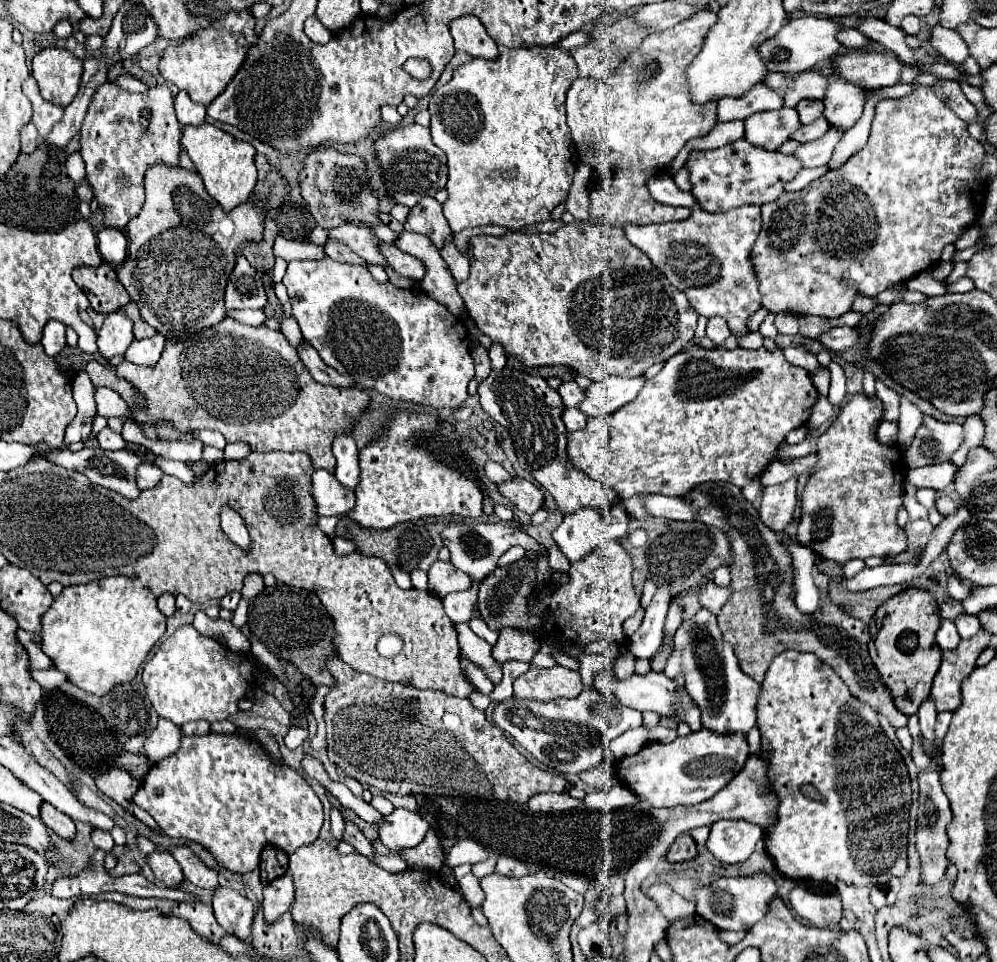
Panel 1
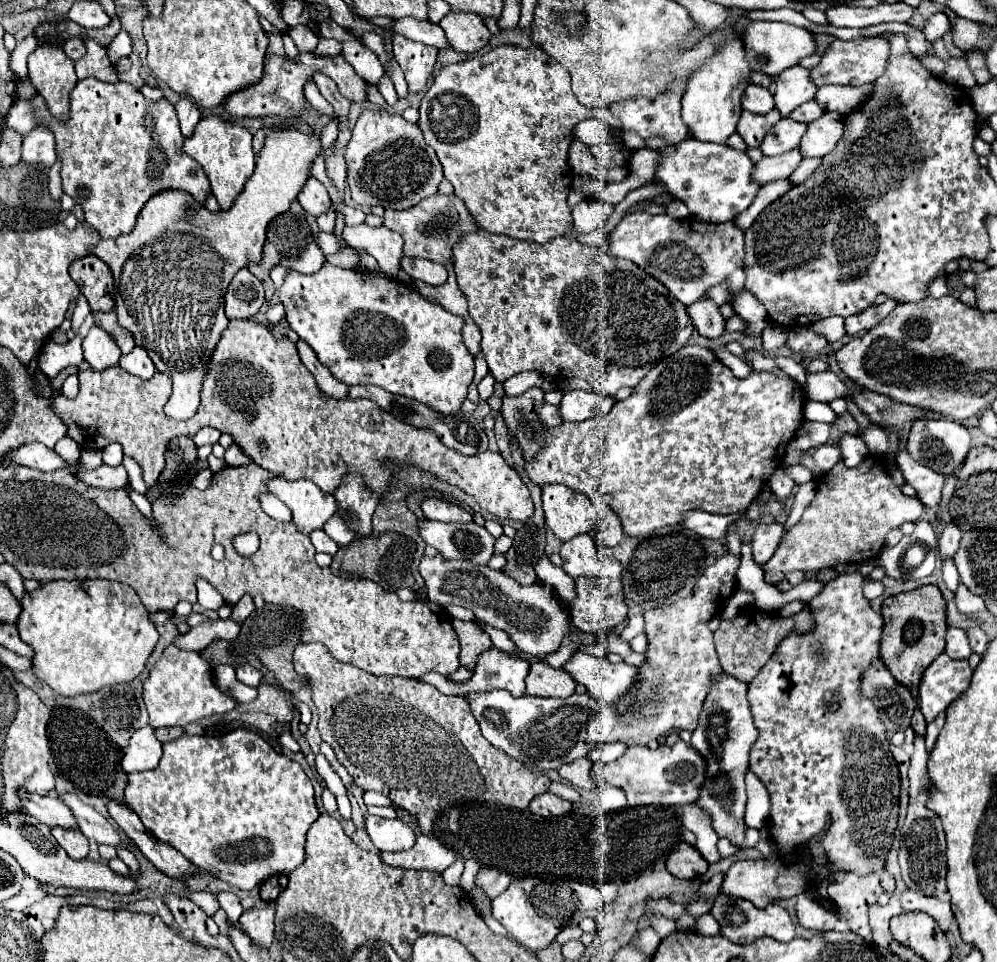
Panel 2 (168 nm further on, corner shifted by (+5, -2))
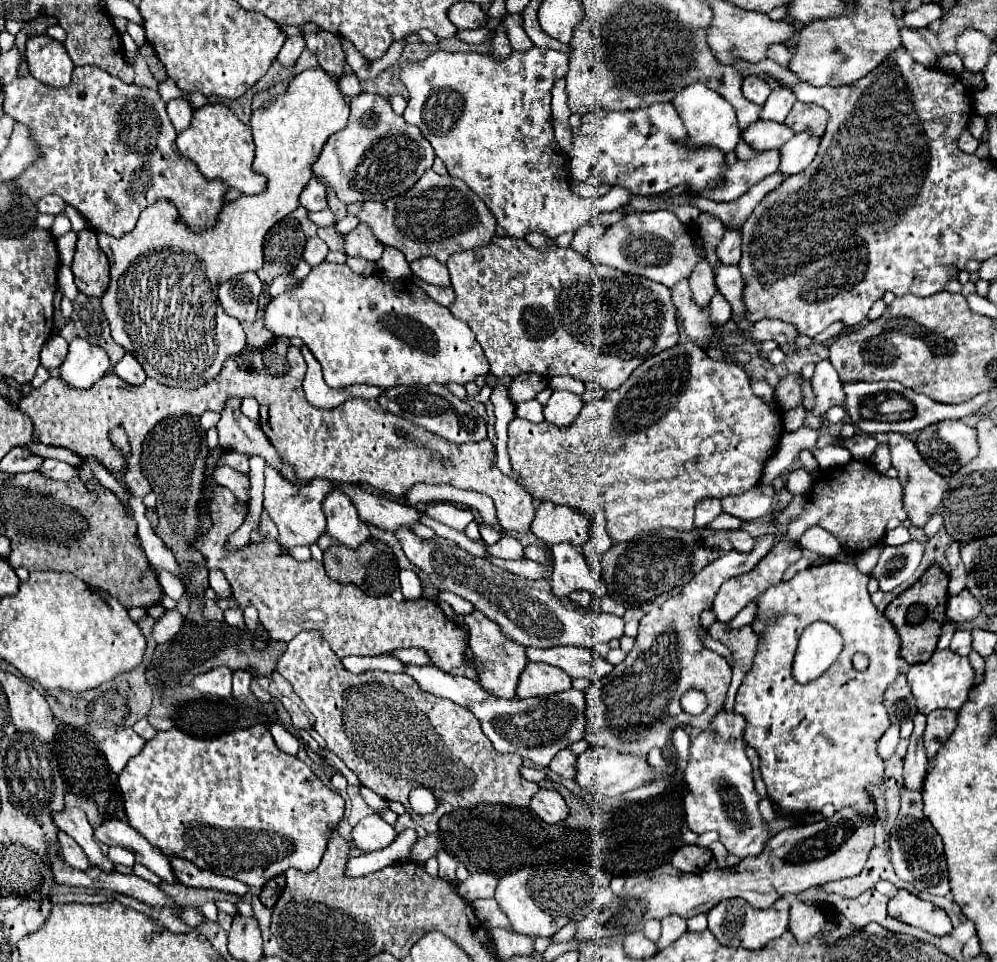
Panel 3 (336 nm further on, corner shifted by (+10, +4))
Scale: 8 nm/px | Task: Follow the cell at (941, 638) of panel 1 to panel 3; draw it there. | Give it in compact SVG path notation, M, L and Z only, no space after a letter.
M956 630L954 632L954 638L950 642L950 650L960 654L960 656L968 656L968 652L972 650L972 638L970 638L970 632L966 630Z

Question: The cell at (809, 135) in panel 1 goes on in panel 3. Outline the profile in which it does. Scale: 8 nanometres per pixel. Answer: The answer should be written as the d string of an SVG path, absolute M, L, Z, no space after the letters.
M758 120L748 130L742 132L744 142L758 152L764 152L770 148L782 148L792 136L794 132L788 130L788 126L772 120Z

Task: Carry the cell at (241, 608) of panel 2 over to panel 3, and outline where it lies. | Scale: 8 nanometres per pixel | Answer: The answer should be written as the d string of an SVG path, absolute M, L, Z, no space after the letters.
M228 608L228 610L224 610L224 620L230 626L244 626L244 614L242 614L240 608Z

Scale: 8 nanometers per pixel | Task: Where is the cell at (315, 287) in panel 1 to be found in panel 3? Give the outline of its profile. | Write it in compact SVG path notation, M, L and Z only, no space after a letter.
M322 262L320 266L314 266L306 278L298 280L294 288L288 288L286 294L270 300L264 312L264 322L274 336L302 338L302 342L320 362L324 380L332 388L344 388L350 384L372 384L380 388L400 384L446 386L450 382L464 386L490 370L490 364L468 324L456 318L448 308L436 304L424 290L414 286L414 282L406 282L404 286L402 280L390 282L382 274L360 276L346 264Z

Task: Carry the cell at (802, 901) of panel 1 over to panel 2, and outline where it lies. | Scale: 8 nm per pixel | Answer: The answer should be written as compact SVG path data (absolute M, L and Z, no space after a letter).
M805 894L797 896L795 910L797 910L797 922L799 922L803 928L807 928L807 930L827 932L827 930L833 930L833 928L835 928L837 916L831 914L829 910L825 910L825 908L823 908L821 904L817 904L815 900L807 898Z

